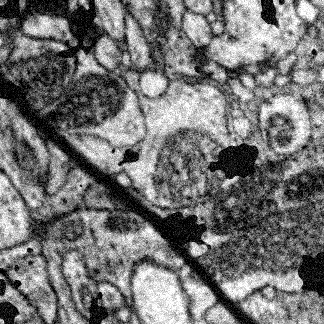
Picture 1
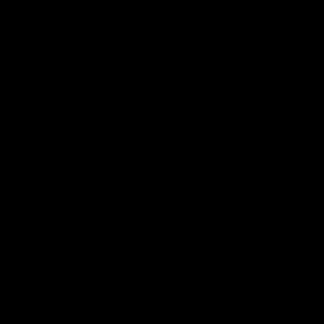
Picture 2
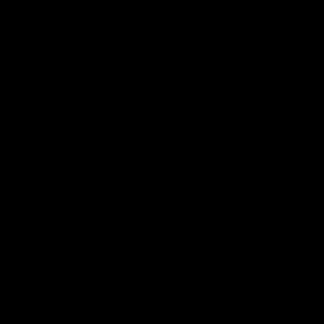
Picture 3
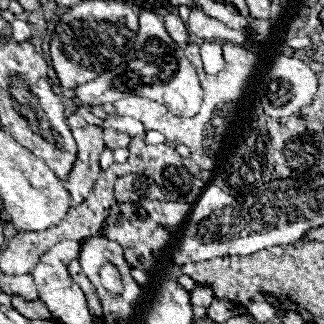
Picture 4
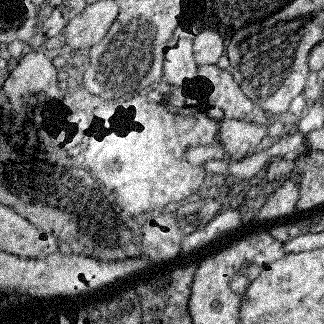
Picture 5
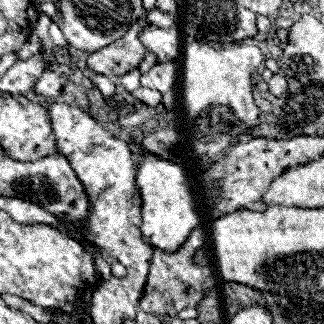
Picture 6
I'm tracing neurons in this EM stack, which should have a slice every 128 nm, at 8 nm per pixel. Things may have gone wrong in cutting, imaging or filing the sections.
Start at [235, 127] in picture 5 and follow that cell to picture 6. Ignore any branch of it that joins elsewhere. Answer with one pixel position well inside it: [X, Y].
[132, 80]

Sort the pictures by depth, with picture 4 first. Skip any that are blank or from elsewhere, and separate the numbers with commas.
4, 1, 6, 5

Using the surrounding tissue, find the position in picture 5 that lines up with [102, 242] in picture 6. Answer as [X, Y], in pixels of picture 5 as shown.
[241, 263]

